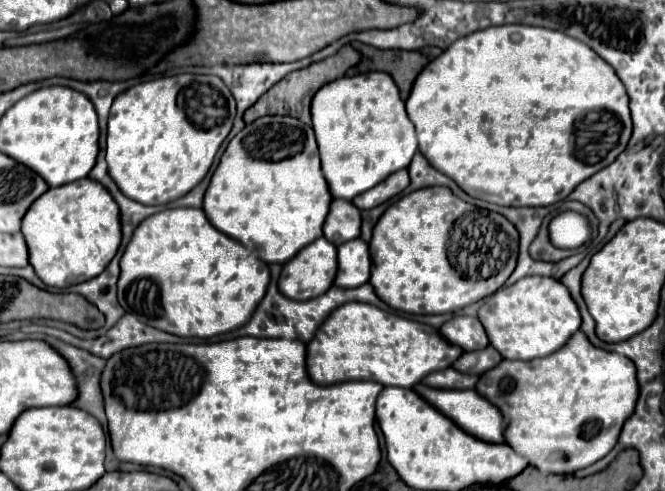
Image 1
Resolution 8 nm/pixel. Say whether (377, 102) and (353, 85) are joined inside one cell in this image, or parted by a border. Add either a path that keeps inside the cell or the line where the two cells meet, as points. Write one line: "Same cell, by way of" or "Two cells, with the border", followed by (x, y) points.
Same cell, by way of (373, 93)

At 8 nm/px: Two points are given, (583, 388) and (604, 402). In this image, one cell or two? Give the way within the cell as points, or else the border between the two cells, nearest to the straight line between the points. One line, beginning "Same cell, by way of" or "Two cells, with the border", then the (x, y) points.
Same cell, by way of (597, 405)

